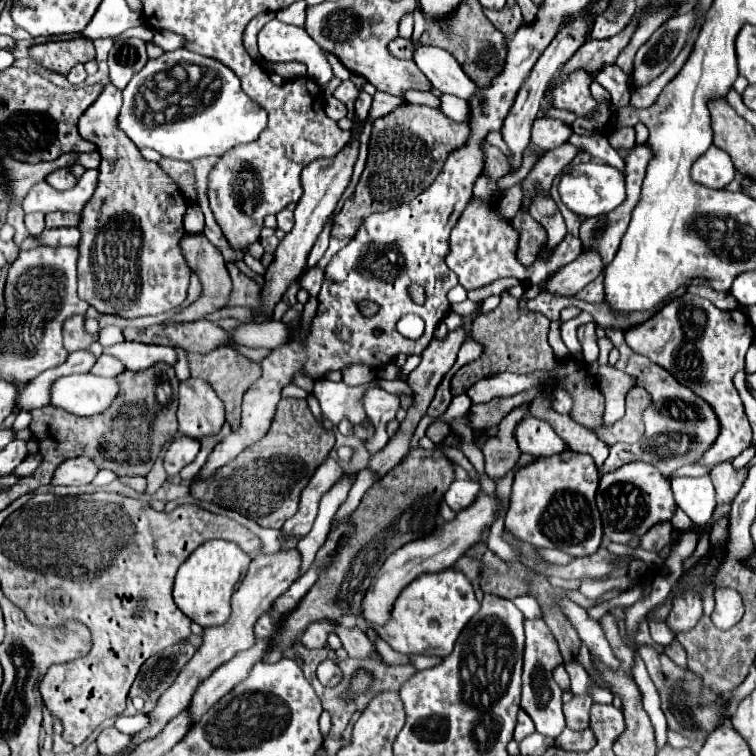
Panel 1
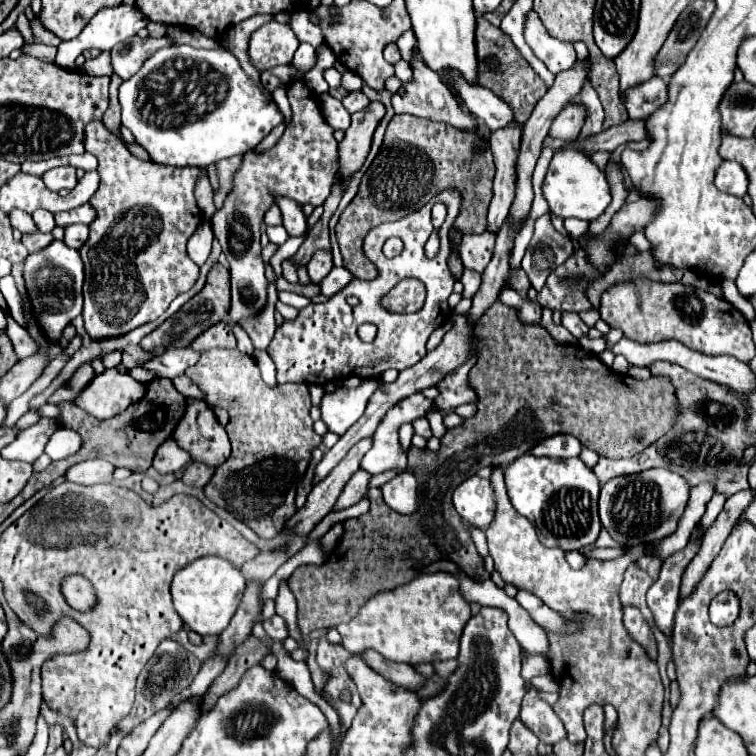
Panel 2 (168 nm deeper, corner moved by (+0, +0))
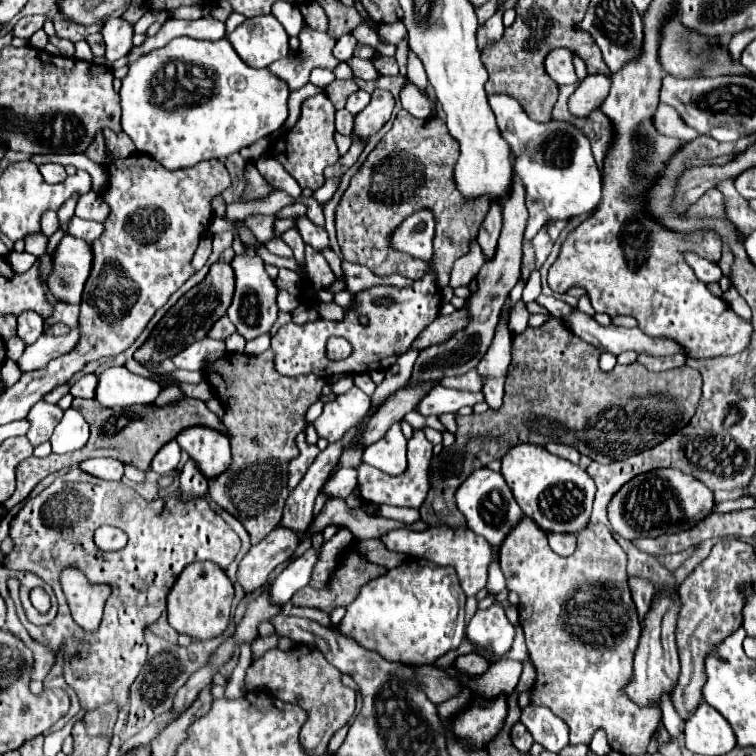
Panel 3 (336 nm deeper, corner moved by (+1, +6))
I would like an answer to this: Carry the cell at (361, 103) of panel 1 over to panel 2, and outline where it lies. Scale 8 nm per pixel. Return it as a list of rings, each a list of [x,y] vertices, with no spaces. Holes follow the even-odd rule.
[[[371,102],[365,110],[351,116],[351,126],[345,130],[345,138],[339,144],[339,178],[349,180],[351,174],[363,166],[373,142],[373,134],[383,116],[385,106],[381,102]]]

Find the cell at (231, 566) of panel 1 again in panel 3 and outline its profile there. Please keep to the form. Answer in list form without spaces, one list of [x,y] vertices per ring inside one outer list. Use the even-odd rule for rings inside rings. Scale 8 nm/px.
[[[194,562],[182,570],[168,592],[168,622],[180,634],[190,634],[194,640],[208,640],[222,634],[232,616],[234,584],[226,572],[214,562]]]

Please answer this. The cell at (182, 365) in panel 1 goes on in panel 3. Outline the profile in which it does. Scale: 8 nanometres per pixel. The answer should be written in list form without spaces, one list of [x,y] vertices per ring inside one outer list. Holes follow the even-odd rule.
[[[206,380],[200,382],[200,384],[186,384],[186,382],[180,382],[178,388],[180,388],[186,396],[190,396],[190,398],[198,398],[198,400],[204,400],[204,402],[206,402],[208,398],[214,396],[214,392],[212,392],[212,388],[208,386]]]

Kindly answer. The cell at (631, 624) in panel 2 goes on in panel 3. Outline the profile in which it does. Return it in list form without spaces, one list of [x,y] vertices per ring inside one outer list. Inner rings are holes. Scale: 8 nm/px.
[[[630,578],[630,592],[632,592],[632,600],[636,604],[640,622],[646,618],[646,614],[652,608],[652,600],[654,600],[654,584],[650,580],[642,580],[642,578]]]

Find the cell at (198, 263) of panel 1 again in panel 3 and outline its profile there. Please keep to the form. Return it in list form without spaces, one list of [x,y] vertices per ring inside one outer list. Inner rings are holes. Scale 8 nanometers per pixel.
[[[218,260],[216,264],[210,266],[210,272],[206,274],[206,278],[198,286],[194,286],[190,292],[186,292],[166,312],[166,316],[156,324],[156,328],[148,336],[148,340],[134,352],[134,360],[136,362],[152,360],[158,364],[164,358],[176,356],[180,350],[184,350],[192,342],[202,340],[208,334],[210,326],[214,326],[214,322],[226,314],[232,302],[232,292],[234,292],[234,270],[230,270],[230,264]]]

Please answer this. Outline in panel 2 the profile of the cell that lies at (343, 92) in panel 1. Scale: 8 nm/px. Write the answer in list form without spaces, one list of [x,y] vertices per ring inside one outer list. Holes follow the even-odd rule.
[[[351,92],[351,94],[343,100],[343,106],[347,108],[349,114],[359,112],[361,108],[367,108],[367,104],[369,104],[369,98],[367,98],[363,92]]]

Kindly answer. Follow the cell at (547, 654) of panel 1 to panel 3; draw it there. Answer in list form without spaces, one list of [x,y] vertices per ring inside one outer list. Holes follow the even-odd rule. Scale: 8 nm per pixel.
[[[530,704],[522,710],[520,722],[528,728],[534,742],[542,744],[550,752],[558,754],[558,750],[568,744],[568,726],[554,712],[550,712],[550,708]]]

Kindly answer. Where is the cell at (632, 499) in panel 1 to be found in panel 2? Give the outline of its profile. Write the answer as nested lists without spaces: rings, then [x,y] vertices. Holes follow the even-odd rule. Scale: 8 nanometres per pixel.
[[[653,468],[641,474],[619,476],[601,486],[599,516],[613,540],[621,546],[659,542],[677,530],[677,522],[687,506],[691,486],[675,472]]]

